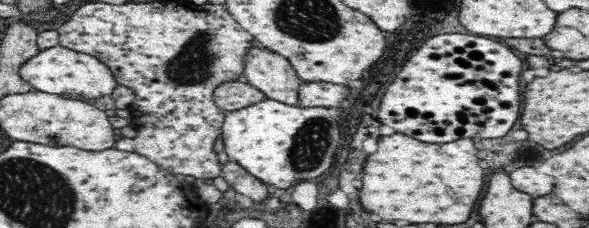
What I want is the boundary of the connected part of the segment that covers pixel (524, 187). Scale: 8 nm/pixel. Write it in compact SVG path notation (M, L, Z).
M520 167L509 173L509 181L518 192L533 198L540 198L553 193L554 182L549 175L542 174L534 167Z

